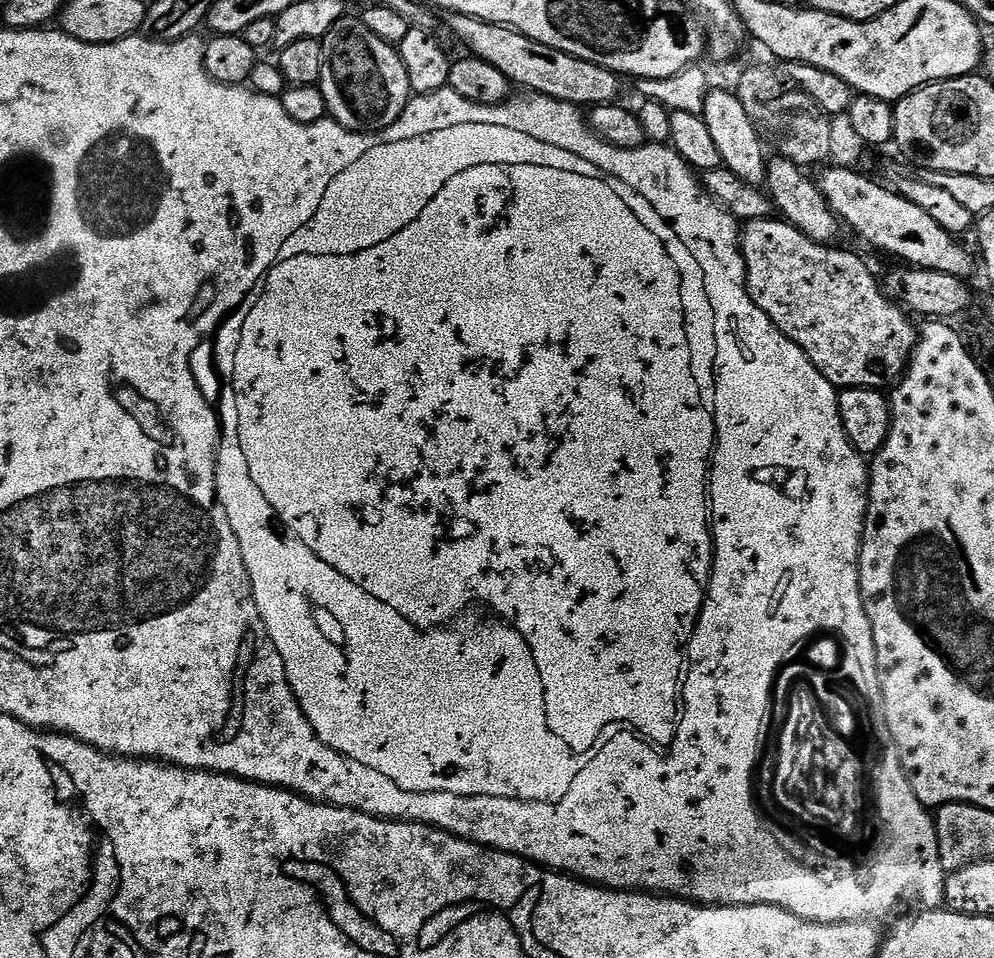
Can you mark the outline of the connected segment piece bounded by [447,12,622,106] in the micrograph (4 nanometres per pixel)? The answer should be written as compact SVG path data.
M461 12L451 13L447 19L449 30L471 49L469 51L476 58L484 59L500 70L513 85L521 84L524 87L521 89L529 93L577 106L611 104L619 97L616 95L620 92L621 77L594 62L554 50L554 46L546 46L507 24L491 24L473 16L463 16Z

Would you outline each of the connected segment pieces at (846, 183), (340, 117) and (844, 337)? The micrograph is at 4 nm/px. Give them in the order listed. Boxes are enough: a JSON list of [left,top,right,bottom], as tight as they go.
[[818,166,972,278],[318,14,412,132],[742,218,917,390]]

